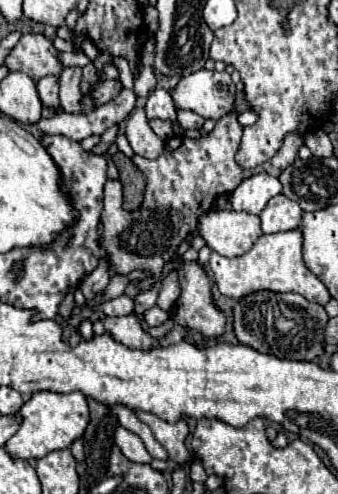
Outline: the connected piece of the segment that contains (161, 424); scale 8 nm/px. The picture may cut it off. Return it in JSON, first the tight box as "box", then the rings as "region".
{"box":[136,412,190,464],"region":[[[136,412],[138,418],[142,422],[146,422],[150,426],[150,430],[154,432],[154,438],[168,450],[168,456],[172,462],[176,464],[186,464],[190,460],[190,452],[184,444],[186,436],[188,436],[188,424],[186,418],[182,418],[176,424],[168,424],[162,418],[148,414],[148,412]]]}

